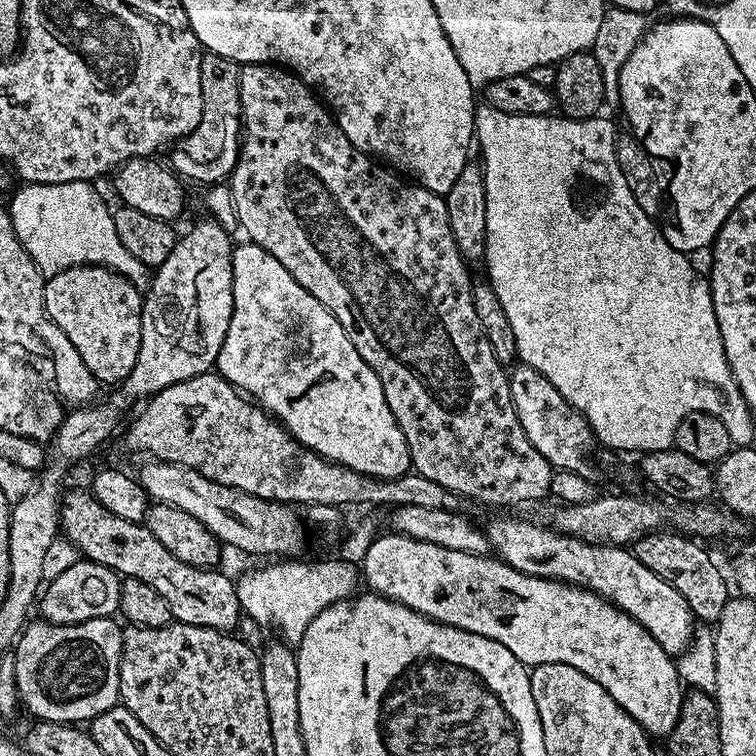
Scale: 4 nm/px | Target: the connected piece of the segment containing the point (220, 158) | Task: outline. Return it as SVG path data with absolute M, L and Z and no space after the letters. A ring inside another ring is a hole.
M205 51L202 55L202 118L198 126L171 145L170 167L185 181L197 180L203 186L220 186L231 177L240 160L240 70L230 58Z

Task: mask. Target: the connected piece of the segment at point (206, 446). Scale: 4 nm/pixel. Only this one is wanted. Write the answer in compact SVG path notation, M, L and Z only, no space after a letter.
M212 370L186 382L166 386L166 390L156 393L141 408L144 409L140 417L128 428L128 444L134 451L149 452L152 455L149 457L156 462L190 466L190 470L198 470L198 474L222 486L254 494L263 500L277 500L289 506L325 504L339 509L343 509L344 504L392 504L393 509L423 506L429 510L451 512L461 511L462 508L462 498L458 493L446 490L446 486L438 486L438 482L430 482L430 478L418 471L410 470L406 475L393 480L379 480L324 459L314 450L299 444L276 417L268 415L259 404Z

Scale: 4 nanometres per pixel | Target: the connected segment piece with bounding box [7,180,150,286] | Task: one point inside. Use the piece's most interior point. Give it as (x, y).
(62, 226)

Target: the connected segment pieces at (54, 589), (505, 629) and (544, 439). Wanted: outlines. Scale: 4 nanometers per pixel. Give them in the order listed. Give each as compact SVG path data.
M77 560L60 576L49 581L38 600L38 612L47 623L56 625L81 624L94 618L113 617L120 609L121 577L110 567L91 560Z
M403 534L387 535L377 535L372 545L366 550L362 561L363 583L365 585L369 584L372 587L369 589L375 595L384 596L388 600L396 600L400 604L405 604L410 610L414 610L423 616L428 616L432 620L437 620L440 624L449 624L467 632L482 634L486 638L494 638L494 642L502 642L502 646L506 646L506 650L510 650L510 654L514 654L514 658L521 660L525 666L535 666L537 664L574 666L574 670L582 670L582 674L594 678L594 682L598 682L598 686L605 688L610 694L610 698L614 698L614 702L618 702L618 706L622 706L622 710L626 710L626 714L630 714L630 718L634 718L634 722L638 722L638 726L642 726L649 737L671 737L674 726L678 722L678 714L682 710L686 688L676 669L675 659L668 656L666 650L662 650L662 646L658 646L658 642L654 642L654 638L650 638L650 634L646 629L637 620L630 618L630 614L626 614L621 608L616 608L609 600L602 599L598 593L590 591L589 588L580 588L577 584L563 584L560 580L547 580L546 578L538 578L530 574L522 574L504 563L503 560L493 558L488 554L475 556L474 554L466 554L462 550L446 550L446 546L434 546L434 542L418 542L414 538Z
M517 363L508 372L508 385L518 422L522 422L526 438L530 438L530 446L534 446L534 450L538 450L538 454L542 454L553 469L591 477L593 473L588 459L592 456L594 437L584 413L570 406L570 402L566 402L566 398L554 390L554 382L538 374L538 370L529 364Z

